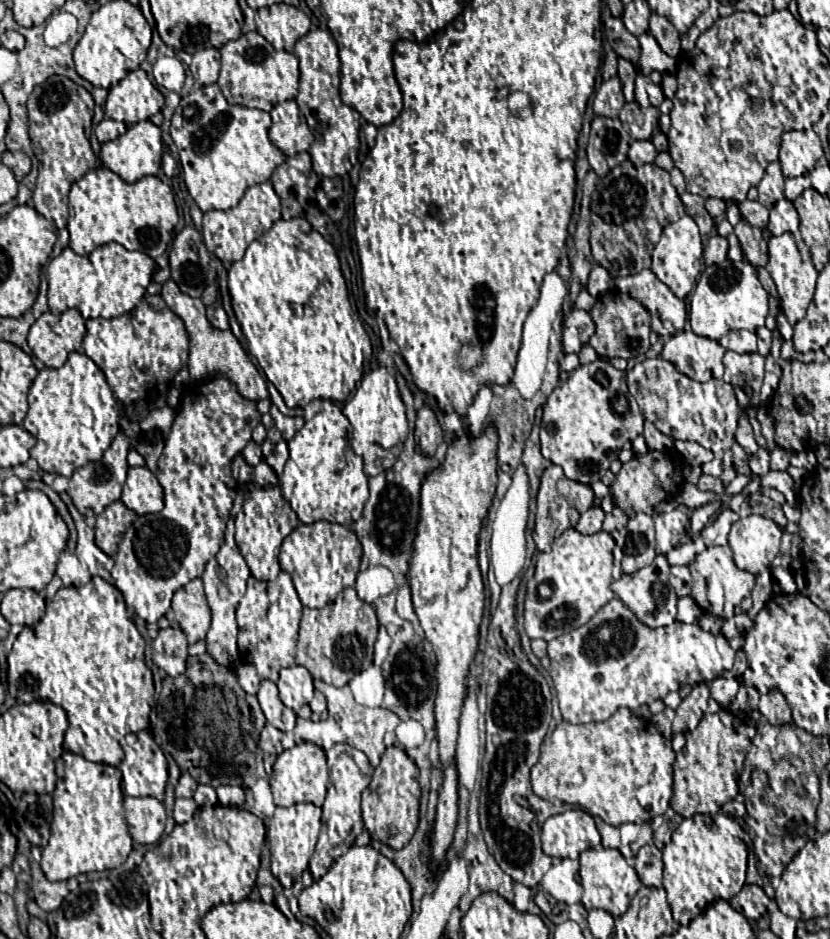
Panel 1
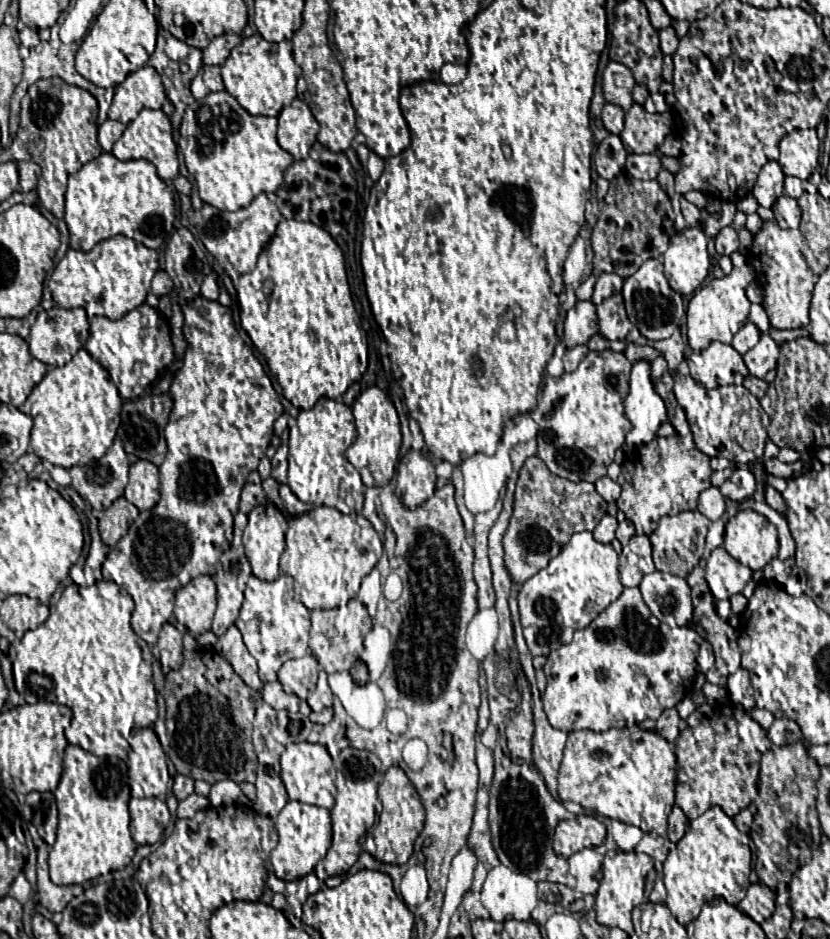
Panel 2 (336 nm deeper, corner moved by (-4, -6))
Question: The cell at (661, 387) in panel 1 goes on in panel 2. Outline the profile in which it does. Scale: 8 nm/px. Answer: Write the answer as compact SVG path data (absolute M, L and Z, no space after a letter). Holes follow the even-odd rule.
M671 374L675 384L673 384L673 394L677 398L677 404L685 410L685 416L689 420L689 428L695 438L695 446L707 454L707 456L717 456L717 458L727 458L733 462L753 462L763 456L763 448L767 442L767 426L769 426L769 416L761 408L759 400L743 386L719 386L713 388L711 392L705 390L705 386L697 384L689 374Z

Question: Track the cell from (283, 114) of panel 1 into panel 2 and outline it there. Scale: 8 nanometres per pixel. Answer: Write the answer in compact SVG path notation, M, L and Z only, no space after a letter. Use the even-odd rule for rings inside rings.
M295 98L289 106L281 110L277 142L295 160L307 158L317 132L319 132L317 120L313 118L309 106L299 98Z

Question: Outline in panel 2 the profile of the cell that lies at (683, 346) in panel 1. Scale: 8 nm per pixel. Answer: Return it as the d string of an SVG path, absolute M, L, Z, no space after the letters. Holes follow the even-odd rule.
M718 341L710 343L709 348L700 353L689 353L686 362L690 375L706 389L743 384L747 376L747 366L741 354L733 346Z

